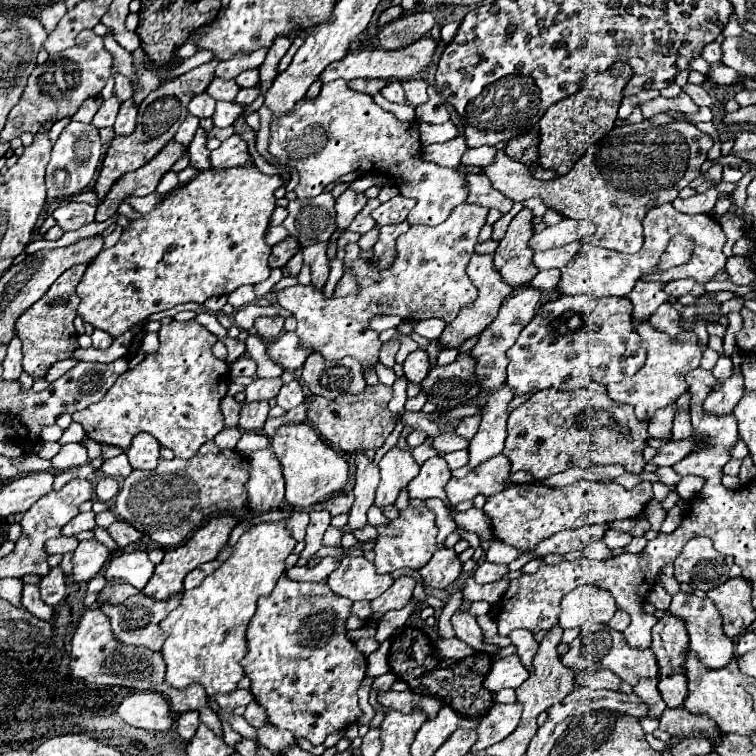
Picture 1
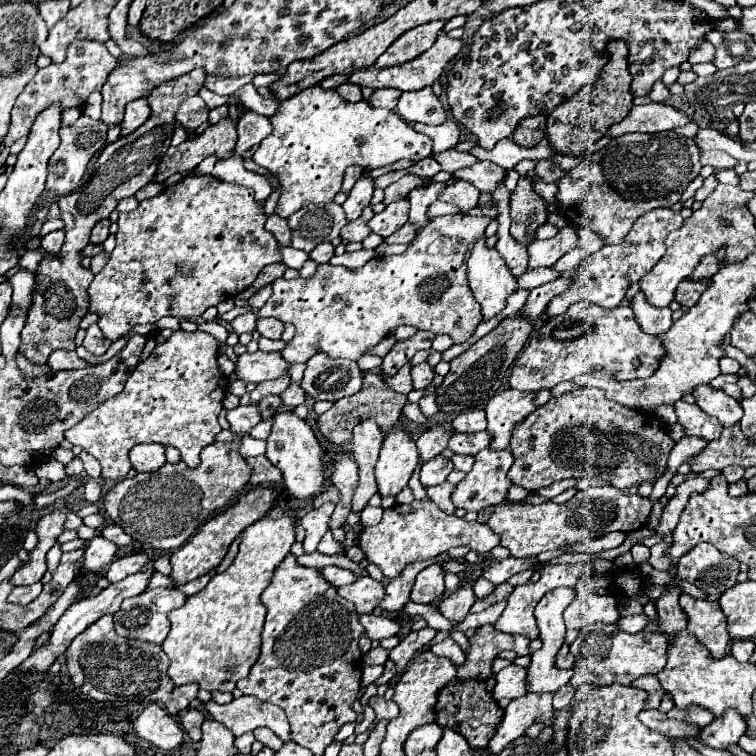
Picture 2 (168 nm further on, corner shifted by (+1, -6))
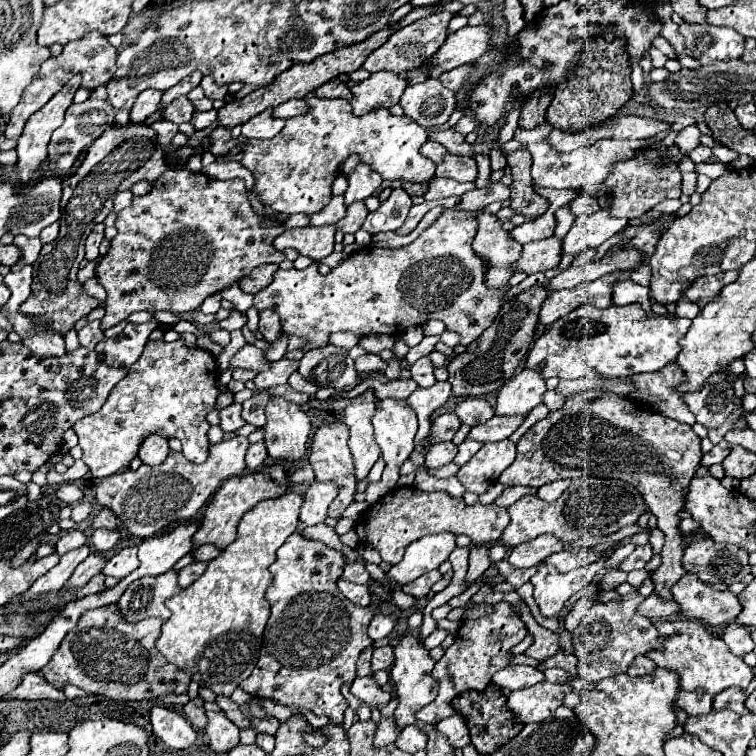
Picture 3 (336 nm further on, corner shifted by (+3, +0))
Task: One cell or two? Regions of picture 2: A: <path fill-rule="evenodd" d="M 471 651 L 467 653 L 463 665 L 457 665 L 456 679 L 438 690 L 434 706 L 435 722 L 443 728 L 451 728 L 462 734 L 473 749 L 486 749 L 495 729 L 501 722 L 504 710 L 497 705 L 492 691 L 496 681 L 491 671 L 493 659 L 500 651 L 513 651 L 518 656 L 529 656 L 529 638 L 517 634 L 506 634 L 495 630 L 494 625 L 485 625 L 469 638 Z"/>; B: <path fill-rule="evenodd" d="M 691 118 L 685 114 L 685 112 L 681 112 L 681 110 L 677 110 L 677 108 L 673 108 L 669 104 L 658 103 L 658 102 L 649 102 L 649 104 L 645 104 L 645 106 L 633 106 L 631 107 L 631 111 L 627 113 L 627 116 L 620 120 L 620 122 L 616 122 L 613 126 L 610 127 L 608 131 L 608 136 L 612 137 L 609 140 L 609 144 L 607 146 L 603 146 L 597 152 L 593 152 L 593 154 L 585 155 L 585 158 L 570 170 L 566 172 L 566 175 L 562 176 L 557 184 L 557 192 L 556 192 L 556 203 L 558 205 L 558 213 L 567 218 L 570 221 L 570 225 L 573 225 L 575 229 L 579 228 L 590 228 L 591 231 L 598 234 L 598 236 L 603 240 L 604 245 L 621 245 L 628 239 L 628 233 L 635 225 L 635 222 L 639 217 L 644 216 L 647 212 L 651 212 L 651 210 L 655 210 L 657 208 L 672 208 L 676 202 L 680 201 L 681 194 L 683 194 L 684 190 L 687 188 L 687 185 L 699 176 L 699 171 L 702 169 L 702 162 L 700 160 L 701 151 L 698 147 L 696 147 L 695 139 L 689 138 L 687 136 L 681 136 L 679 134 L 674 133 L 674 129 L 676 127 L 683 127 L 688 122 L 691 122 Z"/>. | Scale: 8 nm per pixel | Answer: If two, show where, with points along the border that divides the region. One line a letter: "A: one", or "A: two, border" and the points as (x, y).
A: two, border (492, 673), (489, 677), (482, 680), (475, 677), (456, 679)
B: two, border (673, 131), (670, 129), (654, 133), (629, 131), (612, 138)

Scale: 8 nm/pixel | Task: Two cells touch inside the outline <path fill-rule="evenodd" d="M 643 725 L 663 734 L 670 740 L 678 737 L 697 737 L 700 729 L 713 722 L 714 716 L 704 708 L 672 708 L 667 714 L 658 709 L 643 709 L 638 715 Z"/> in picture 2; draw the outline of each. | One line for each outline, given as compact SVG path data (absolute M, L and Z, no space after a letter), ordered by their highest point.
M692 707L692 708L672 708L666 714L671 719L679 720L685 723L694 724L700 729L706 728L708 724L713 722L714 716L708 710L704 708Z
M643 709L639 712L638 718L647 728L663 734L670 740L676 737L697 737L700 732L698 726L671 719L658 709Z

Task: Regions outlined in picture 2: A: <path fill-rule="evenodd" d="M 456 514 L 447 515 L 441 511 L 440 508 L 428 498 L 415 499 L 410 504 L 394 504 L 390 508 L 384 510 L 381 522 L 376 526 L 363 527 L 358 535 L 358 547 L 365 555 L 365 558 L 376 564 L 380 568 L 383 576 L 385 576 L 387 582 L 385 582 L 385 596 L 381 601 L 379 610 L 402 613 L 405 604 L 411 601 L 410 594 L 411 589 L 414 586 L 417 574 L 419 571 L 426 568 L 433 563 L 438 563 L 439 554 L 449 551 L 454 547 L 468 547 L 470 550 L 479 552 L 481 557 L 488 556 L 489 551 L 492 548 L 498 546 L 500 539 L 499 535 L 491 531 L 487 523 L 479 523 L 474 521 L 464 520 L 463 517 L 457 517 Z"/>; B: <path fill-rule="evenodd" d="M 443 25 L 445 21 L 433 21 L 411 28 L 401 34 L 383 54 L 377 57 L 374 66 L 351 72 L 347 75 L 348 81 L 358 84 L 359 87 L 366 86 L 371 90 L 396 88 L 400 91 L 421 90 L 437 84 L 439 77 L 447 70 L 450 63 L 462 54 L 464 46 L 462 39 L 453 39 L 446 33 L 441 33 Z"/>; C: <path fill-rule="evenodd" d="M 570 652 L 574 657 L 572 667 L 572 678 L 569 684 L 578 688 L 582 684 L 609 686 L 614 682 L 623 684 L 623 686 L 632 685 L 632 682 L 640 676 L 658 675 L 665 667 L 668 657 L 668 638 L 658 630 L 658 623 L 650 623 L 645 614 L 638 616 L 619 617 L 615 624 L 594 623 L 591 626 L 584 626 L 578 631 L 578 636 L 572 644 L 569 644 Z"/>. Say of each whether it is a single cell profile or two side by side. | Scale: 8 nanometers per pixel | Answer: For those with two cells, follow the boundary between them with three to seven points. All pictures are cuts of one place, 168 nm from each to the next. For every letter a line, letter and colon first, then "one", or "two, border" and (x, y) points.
A: two, border (436, 557), (414, 561), (395, 577), (387, 581)
B: two, border (440, 32), (427, 49), (412, 59), (393, 66), (379, 68), (373, 66)
C: two, border (617, 623), (621, 629), (629, 633), (639, 631), (647, 624), (650, 624)

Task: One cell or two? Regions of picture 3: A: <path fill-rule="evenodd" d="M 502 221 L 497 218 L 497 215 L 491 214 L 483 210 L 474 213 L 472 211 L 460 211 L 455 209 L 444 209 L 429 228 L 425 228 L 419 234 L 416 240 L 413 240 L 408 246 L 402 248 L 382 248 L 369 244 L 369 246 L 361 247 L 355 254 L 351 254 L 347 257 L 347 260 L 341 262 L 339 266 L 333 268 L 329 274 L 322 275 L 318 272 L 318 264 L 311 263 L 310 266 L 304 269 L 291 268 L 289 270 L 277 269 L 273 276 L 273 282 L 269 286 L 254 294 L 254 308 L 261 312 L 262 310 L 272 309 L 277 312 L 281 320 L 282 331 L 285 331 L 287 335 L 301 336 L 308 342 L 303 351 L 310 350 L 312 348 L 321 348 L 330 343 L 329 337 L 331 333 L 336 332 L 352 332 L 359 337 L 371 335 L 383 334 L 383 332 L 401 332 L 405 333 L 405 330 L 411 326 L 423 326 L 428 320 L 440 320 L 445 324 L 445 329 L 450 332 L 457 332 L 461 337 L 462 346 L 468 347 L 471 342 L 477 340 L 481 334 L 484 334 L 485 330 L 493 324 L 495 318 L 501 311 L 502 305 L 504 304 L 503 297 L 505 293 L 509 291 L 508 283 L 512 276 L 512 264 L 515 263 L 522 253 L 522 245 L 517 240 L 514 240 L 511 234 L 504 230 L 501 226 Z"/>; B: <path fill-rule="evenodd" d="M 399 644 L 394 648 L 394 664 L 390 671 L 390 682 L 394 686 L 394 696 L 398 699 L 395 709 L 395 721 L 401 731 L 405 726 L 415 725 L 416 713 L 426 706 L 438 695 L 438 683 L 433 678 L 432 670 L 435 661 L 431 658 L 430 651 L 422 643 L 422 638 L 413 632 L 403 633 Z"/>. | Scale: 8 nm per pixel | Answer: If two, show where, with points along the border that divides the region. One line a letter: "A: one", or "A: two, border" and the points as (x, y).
A: two, border (476, 213), (477, 229), (471, 246), (486, 262), (485, 282), (491, 288), (507, 285)
B: one

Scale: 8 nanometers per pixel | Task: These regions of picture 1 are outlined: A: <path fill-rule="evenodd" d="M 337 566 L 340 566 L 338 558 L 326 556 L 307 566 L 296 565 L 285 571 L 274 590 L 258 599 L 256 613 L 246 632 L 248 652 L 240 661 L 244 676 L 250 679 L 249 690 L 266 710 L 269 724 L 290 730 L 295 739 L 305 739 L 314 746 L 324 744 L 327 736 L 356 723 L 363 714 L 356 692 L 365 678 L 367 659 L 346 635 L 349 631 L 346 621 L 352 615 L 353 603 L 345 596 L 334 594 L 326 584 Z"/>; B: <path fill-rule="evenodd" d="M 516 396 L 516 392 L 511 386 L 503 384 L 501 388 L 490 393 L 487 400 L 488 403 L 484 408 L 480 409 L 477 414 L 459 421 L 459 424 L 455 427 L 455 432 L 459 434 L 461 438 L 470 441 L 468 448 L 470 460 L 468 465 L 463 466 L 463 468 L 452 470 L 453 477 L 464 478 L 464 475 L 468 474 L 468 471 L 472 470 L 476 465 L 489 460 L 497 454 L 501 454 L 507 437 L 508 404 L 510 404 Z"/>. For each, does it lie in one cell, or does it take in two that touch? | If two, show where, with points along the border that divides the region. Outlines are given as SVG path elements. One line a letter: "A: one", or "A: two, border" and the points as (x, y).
A: two, border (285, 572), (291, 579), (295, 580), (325, 581)
B: two, border (481, 409), (480, 423), (470, 441)

